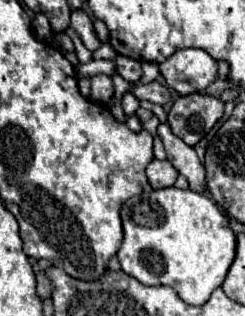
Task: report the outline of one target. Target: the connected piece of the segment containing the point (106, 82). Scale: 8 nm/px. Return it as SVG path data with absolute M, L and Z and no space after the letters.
M94 75L92 77L92 91L90 91L90 99L96 103L108 103L112 99L114 87L112 87L112 79L108 75Z

